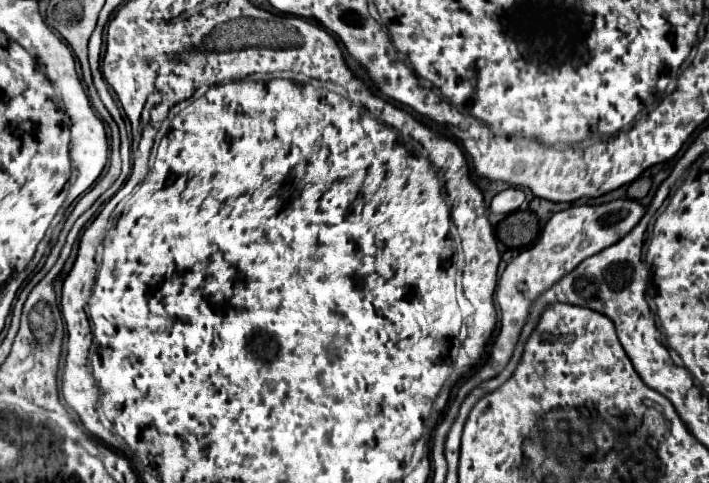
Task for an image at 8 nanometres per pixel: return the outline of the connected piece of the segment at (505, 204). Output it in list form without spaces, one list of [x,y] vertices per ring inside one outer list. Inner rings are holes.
[[[505,189],[501,193],[497,193],[491,201],[491,213],[503,213],[503,215],[509,215],[513,211],[517,211],[521,207],[521,203],[525,201],[525,193],[521,189]]]

